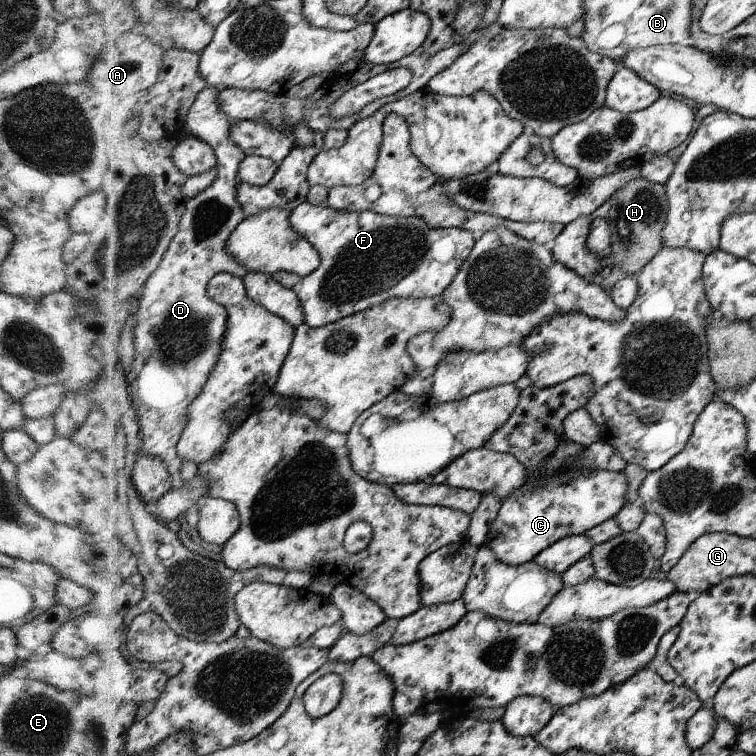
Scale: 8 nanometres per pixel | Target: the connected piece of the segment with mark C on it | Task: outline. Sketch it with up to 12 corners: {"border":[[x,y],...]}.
{"border":[[565,440],[502,500],[486,542],[532,561],[629,503],[623,472],[562,480],[584,448]]}

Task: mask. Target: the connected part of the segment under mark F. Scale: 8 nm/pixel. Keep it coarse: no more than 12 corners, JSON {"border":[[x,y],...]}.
{"border":[[309,200],[316,272],[272,274],[314,328],[441,296],[477,244],[454,227]]}

